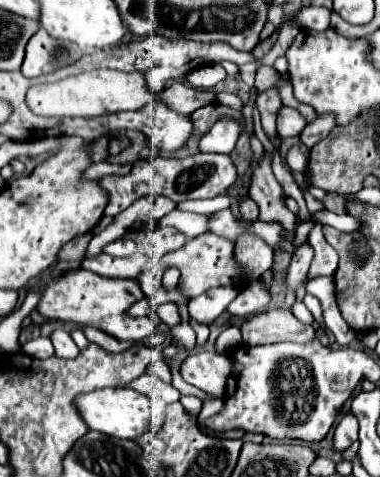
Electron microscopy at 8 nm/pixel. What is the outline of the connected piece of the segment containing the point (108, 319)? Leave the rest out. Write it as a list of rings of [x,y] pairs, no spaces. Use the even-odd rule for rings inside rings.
[[[78,269],[70,271],[58,279],[52,279],[48,287],[42,293],[42,299],[38,303],[38,311],[48,319],[60,319],[60,321],[72,321],[82,325],[92,325],[96,329],[102,329],[110,333],[112,337],[120,341],[139,343],[144,341],[152,331],[152,319],[148,315],[144,317],[128,317],[126,311],[136,299],[142,299],[142,289],[132,279],[106,279],[100,275],[94,275],[92,271]]]

